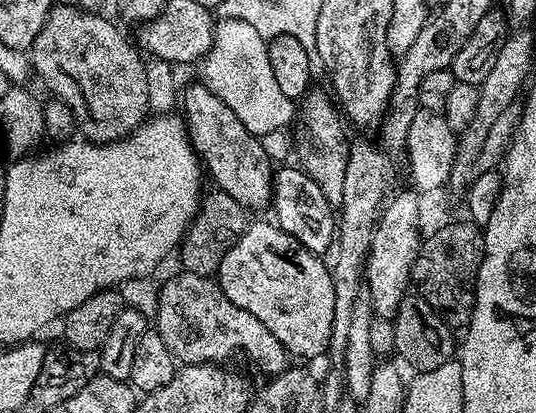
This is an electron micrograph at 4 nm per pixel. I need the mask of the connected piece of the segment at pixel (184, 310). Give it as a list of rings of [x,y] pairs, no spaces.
[[[179,272],[173,278],[163,279],[159,283],[159,294],[157,296],[157,312],[154,317],[154,329],[160,334],[169,353],[177,363],[213,363],[224,364],[235,350],[244,350],[244,354],[267,376],[281,374],[283,370],[289,369],[290,355],[288,349],[258,320],[258,316],[250,316],[238,304],[226,300],[226,296],[220,291],[219,281],[211,277],[203,278],[197,274]]]

